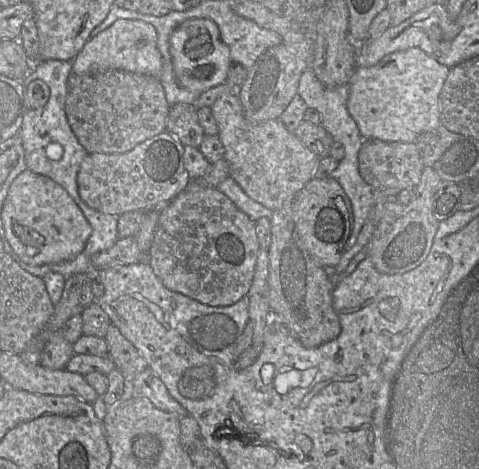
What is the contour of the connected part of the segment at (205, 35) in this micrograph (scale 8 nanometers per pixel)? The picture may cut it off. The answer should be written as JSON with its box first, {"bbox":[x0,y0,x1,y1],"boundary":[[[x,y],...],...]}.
{"bbox":[169,18,230,93],"boundary":[[[193,18],[181,23],[170,36],[169,52],[177,83],[181,87],[203,93],[226,81],[230,52],[212,20]]]}

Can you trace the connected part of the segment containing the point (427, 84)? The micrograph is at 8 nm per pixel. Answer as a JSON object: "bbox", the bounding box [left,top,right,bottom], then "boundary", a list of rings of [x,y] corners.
{"bbox":[347,48,451,142],"boundary":[[[408,48],[386,55],[371,67],[358,67],[350,80],[347,108],[356,121],[364,139],[382,141],[417,142],[427,132],[443,125],[441,92],[451,67],[441,64],[420,48]]]}

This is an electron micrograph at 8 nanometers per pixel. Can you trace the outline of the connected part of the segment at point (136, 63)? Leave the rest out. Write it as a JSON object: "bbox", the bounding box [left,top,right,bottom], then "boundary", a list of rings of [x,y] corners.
{"bbox":[72,19,162,77],"boundary":[[[118,19],[95,37],[88,39],[72,61],[72,72],[86,75],[106,70],[123,70],[159,77],[162,66],[155,27],[142,20]]]}

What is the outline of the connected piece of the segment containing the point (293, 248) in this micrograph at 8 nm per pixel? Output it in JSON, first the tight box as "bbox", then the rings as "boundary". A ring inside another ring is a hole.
{"bbox":[269,199,340,348],"boundary":[[[287,199],[283,206],[272,212],[271,245],[269,247],[269,306],[271,312],[277,317],[287,330],[306,348],[316,348],[335,339],[340,333],[339,318],[333,308],[332,294],[336,284],[328,278],[322,265],[309,253],[307,247],[300,239],[293,221],[292,199]]]}

